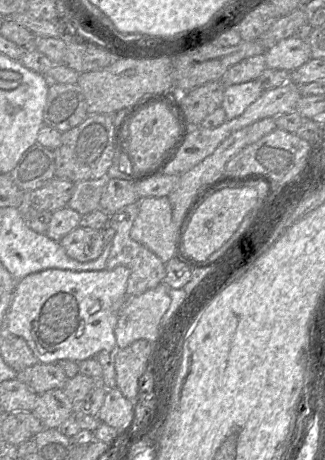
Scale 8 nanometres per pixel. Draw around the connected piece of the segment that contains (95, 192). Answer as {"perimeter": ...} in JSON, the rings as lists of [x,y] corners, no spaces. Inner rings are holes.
{"perimeter":[[[105,174],[99,179],[74,182],[74,191],[67,206],[80,215],[100,209],[100,198],[109,179]]]}

